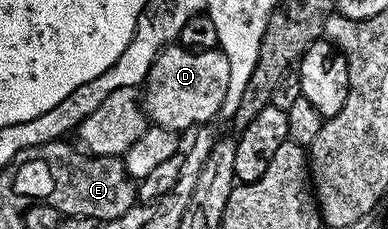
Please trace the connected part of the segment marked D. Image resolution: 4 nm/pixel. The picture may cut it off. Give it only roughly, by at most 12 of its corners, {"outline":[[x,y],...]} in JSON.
{"outline":[[173,42],[142,100],[155,127],[184,134],[220,116],[230,62]]}

